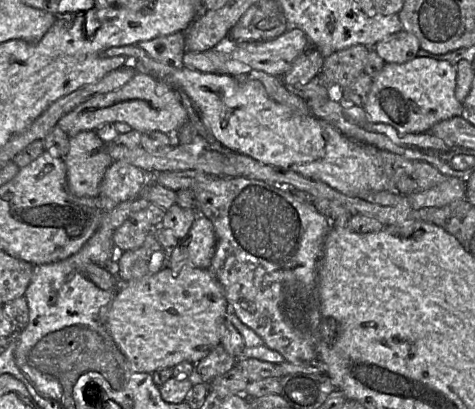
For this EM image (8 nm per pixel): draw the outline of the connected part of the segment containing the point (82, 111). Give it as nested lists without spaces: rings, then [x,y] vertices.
[[[137,72],[123,87],[96,95],[75,107],[58,121],[57,126],[69,137],[74,137],[85,131],[96,131],[104,124],[117,122],[127,123],[140,133],[159,131],[174,135],[188,122],[188,114],[174,88],[151,75]]]

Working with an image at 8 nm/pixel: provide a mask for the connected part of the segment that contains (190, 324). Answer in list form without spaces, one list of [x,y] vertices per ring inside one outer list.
[[[166,266],[155,274],[144,276],[140,279],[132,280],[127,283],[121,283],[114,295],[112,302],[103,313],[103,322],[114,342],[126,357],[130,368],[135,372],[153,373],[158,369],[173,368],[182,361],[197,363],[202,358],[207,356],[211,350],[220,344],[221,326],[227,318],[227,305],[228,301],[225,297],[224,289],[210,268],[201,269],[192,266],[186,266],[181,269],[178,274],[174,274],[172,269]]]

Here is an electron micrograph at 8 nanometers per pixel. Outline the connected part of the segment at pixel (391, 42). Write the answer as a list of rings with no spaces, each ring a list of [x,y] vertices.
[[[405,30],[391,35],[374,46],[375,52],[387,64],[403,64],[415,57],[421,49],[418,38]]]

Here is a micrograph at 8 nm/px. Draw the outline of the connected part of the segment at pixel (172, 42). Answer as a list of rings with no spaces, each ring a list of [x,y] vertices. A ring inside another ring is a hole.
[[[184,32],[141,41],[136,45],[159,63],[178,69],[184,67],[183,57],[186,52]]]

